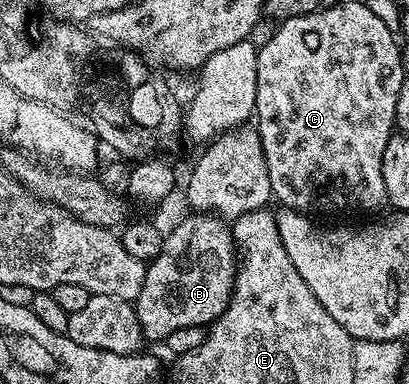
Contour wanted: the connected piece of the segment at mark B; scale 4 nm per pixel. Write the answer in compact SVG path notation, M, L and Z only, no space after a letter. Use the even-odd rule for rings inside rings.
M192 212L189 215L189 218L182 219L172 231L169 229L165 233L162 252L158 252L153 262L147 263L142 292L134 300L134 313L138 316L140 331L149 343L163 343L164 338L170 336L170 332L174 332L177 328L207 327L215 322L228 306L236 283L238 255L229 223L219 217L199 212Z

